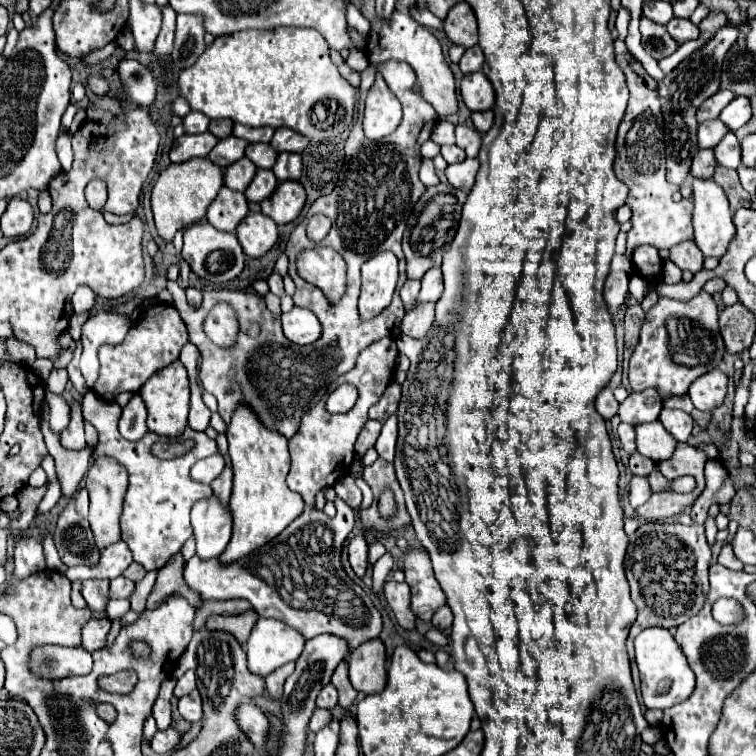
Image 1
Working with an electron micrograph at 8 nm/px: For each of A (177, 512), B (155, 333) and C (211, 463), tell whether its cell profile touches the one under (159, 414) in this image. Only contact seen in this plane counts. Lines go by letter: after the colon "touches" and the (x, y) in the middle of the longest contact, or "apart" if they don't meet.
A: touches (156, 433)
B: touches (156, 373)
C: apart

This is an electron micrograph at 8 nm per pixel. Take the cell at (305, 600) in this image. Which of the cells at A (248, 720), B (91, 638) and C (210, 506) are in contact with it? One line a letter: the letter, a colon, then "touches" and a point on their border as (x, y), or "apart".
A: apart
B: apart
C: touches (206, 560)

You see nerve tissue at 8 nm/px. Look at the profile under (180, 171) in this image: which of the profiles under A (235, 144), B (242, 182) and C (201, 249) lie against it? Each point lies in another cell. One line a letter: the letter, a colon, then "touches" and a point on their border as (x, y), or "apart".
A: touches (214, 163)
B: touches (222, 177)
C: touches (193, 223)

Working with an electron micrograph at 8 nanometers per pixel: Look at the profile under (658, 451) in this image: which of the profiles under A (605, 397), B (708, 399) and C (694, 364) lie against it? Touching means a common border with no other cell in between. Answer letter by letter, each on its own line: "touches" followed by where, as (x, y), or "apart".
A: apart
B: apart
C: apart

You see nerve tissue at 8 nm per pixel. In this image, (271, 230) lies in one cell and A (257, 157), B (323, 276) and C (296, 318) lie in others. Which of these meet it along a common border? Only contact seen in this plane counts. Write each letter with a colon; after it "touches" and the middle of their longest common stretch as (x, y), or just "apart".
A: apart
B: apart
C: apart

